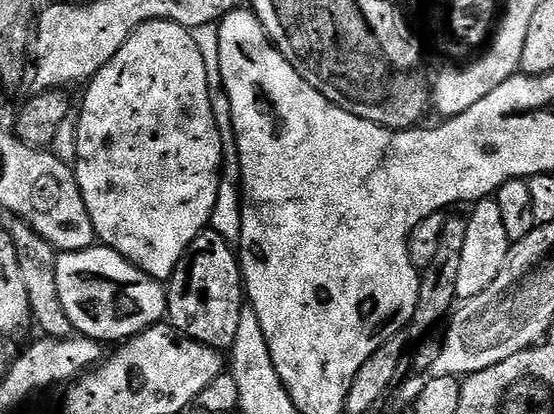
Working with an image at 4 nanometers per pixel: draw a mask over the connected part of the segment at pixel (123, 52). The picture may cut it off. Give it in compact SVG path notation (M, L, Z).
M152 20L148 24L141 24L140 29L128 37L127 42L118 50L118 54L114 54L114 58L110 58L110 62L106 62L106 66L102 66L102 70L98 70L98 74L87 81L84 90L84 101L80 104L80 121L76 124L74 171L99 243L113 248L119 256L125 256L144 275L167 282L172 276L172 271L178 266L182 254L190 246L190 242L194 242L194 238L198 238L198 234L209 227L214 202L218 198L222 169L226 164L224 144L220 141L223 140L222 133L216 128L216 119L212 113L213 103L208 94L208 75L202 62L202 54L198 54L198 46L189 29L169 20Z

